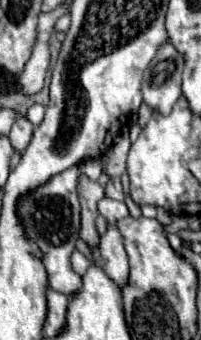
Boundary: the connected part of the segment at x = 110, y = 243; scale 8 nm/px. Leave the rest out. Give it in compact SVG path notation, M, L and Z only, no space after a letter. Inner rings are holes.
M108 224L108 232L100 236L100 256L108 278L116 280L118 288L124 288L128 282L128 256L122 244L122 236L114 224Z

